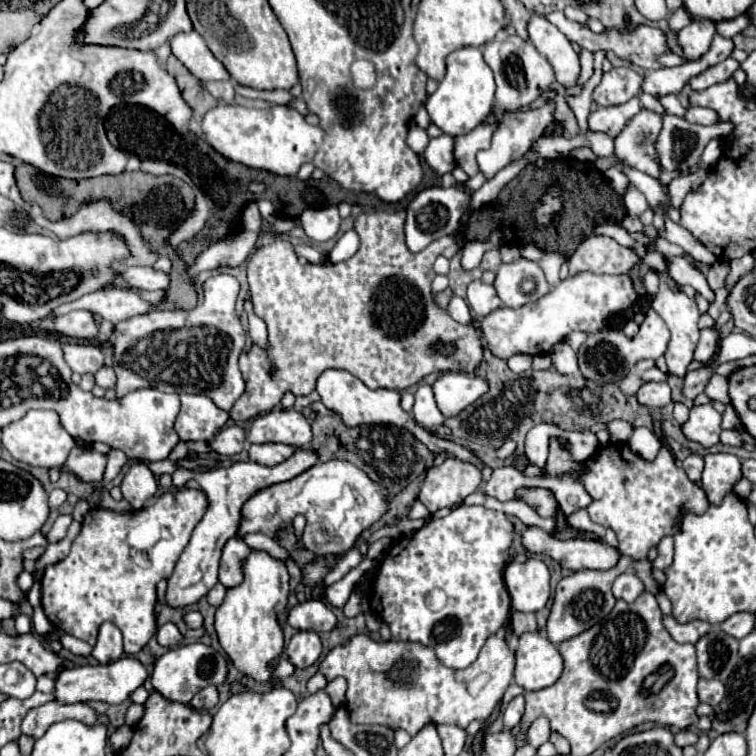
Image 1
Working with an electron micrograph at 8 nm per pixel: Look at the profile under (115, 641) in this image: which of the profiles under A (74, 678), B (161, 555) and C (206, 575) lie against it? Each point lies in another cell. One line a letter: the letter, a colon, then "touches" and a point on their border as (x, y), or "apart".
A: touches (111, 662)
B: touches (118, 630)
C: apart

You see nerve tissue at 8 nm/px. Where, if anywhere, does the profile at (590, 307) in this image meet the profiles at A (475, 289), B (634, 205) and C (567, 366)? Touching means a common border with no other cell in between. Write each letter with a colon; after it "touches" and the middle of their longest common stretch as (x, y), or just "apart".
A: touches (492, 311)
B: apart
C: touches (557, 344)

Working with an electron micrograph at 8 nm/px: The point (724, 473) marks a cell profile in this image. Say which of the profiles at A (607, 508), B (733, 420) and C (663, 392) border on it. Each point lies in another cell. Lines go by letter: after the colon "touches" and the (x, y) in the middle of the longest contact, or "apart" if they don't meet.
A: touches (705, 493)
B: apart
C: apart

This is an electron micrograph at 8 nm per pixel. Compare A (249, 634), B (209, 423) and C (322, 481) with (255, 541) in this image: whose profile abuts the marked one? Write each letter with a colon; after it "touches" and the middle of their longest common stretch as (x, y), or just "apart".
A: touches (269, 553)
B: apart
C: touches (258, 532)

